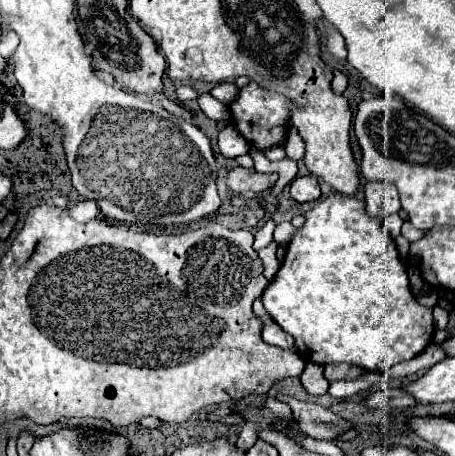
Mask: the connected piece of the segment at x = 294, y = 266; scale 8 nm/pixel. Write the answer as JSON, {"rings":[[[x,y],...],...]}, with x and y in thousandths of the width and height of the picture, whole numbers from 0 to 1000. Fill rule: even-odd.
{"rings":[[[745,423],[697,441],[697,450],[684,463],[670,467],[670,493],[662,502],[653,502],[644,529],[631,537],[631,555],[626,555],[622,581],[613,586],[613,594],[609,594],[604,612],[591,621],[591,629],[578,638],[578,669],[582,669],[587,686],[596,691],[596,700],[618,721],[626,721],[635,735],[644,735],[653,774],[675,783],[679,796],[721,800],[754,794],[798,805],[807,814],[846,818],[864,800],[873,800],[881,792],[895,792],[895,787],[908,787],[912,779],[921,779],[943,757],[943,748],[952,739],[952,691],[947,691],[947,678],[930,673],[925,664],[916,664],[912,651],[903,647],[899,607],[895,607],[895,594],[890,594],[890,586],[886,586],[886,577],[877,568],[868,529],[851,515],[851,507],[837,498],[837,489],[829,480],[820,480],[820,476],[811,476],[802,467],[802,445],[798,441],[789,441],[780,432],[767,432],[767,428],[745,428]]]}

